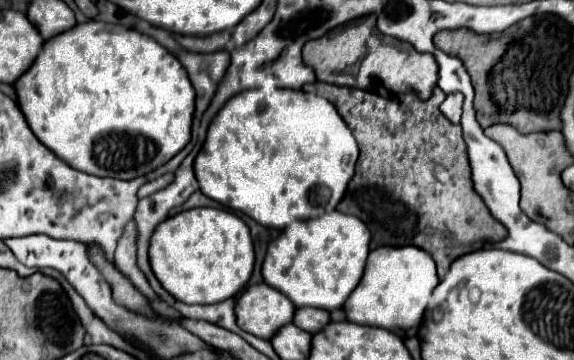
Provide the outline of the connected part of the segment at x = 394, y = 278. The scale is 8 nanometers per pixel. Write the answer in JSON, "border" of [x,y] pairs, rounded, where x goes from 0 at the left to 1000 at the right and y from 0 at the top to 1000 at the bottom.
{"border":[[[660,686],[643,703],[629,786],[601,836],[605,886],[625,903],[650,903],[678,919],[695,919],[702,936],[720,936],[730,919],[747,825],[765,786],[758,725],[747,703],[726,686]]]}

